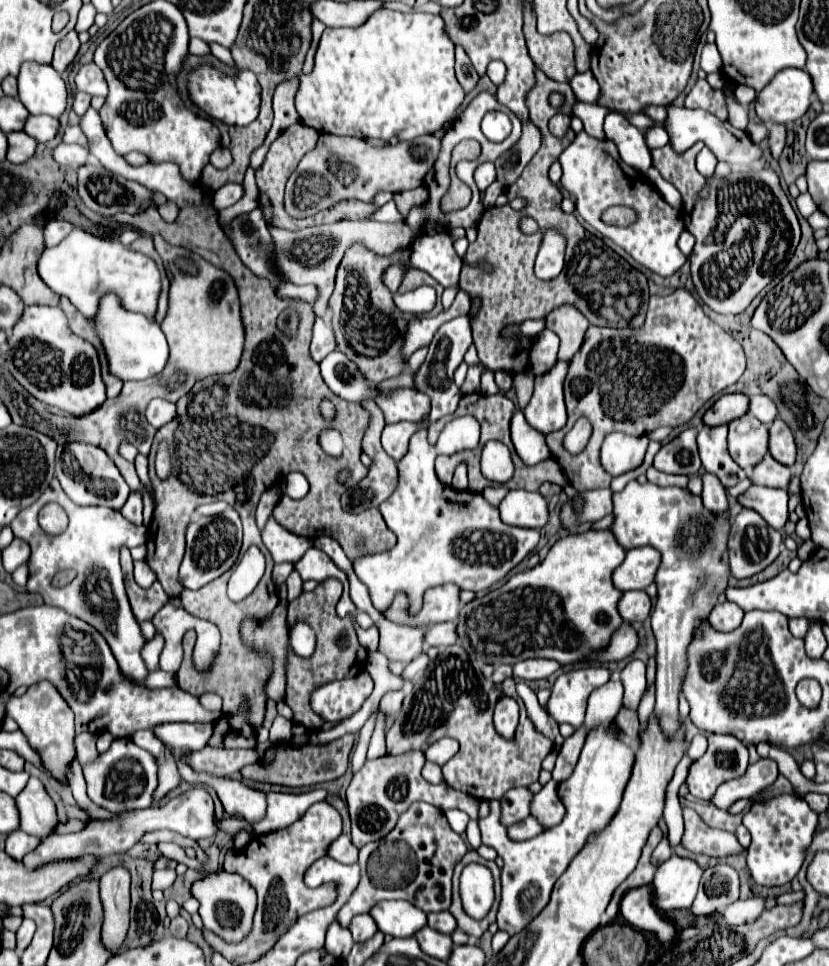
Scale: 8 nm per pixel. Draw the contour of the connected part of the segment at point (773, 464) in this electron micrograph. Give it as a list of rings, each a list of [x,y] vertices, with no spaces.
[[[766,456],[766,458],[754,468],[752,480],[754,480],[754,484],[760,484],[760,486],[784,488],[784,490],[788,490],[792,476],[794,476],[794,474],[790,472],[788,466],[782,466],[782,464],[776,462],[772,456]]]

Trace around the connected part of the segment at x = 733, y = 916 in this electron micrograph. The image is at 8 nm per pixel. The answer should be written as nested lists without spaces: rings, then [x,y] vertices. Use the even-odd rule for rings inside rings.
[[[756,896],[756,898],[748,898],[748,900],[736,900],[728,908],[724,908],[722,918],[728,924],[738,926],[738,924],[748,924],[748,922],[756,920],[764,910],[766,910],[766,898]]]

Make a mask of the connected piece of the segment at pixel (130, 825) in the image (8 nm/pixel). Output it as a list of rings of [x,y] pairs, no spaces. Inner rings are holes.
[[[194,786],[188,792],[184,792],[182,796],[172,798],[164,806],[158,806],[158,808],[150,806],[146,810],[122,812],[116,818],[110,818],[110,820],[94,820],[94,822],[88,822],[88,826],[82,832],[76,832],[76,834],[48,836],[30,854],[24,856],[22,864],[28,866],[30,870],[34,870],[34,868],[40,868],[48,862],[72,860],[72,858],[76,860],[76,858],[82,858],[86,854],[90,854],[94,858],[104,858],[104,856],[110,856],[110,854],[128,852],[136,842],[140,842],[140,836],[144,836],[146,832],[152,832],[152,830],[162,830],[162,828],[178,832],[178,834],[182,834],[184,838],[190,838],[190,840],[212,838],[220,830],[220,826],[218,826],[216,816],[214,816],[214,802],[212,802],[210,794],[204,788]]]

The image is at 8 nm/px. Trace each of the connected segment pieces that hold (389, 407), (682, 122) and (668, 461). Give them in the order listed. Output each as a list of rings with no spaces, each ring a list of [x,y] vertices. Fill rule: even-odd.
[[[394,390],[390,396],[376,398],[376,404],[382,408],[386,416],[386,424],[394,422],[420,422],[426,414],[430,414],[430,400],[426,394],[414,390]]]
[[[668,106],[668,118],[666,118],[666,126],[668,126],[668,134],[670,134],[670,142],[672,148],[676,152],[684,152],[688,148],[688,140],[702,140],[716,156],[718,162],[728,162],[728,164],[752,164],[754,160],[762,158],[762,148],[758,144],[754,144],[746,132],[740,132],[736,128],[732,128],[730,122],[722,122],[716,116],[712,116],[710,112],[704,110],[688,110],[688,108],[676,108],[676,106]]]
[[[686,428],[674,440],[664,444],[654,458],[654,468],[668,474],[694,476],[700,470],[696,428]]]

